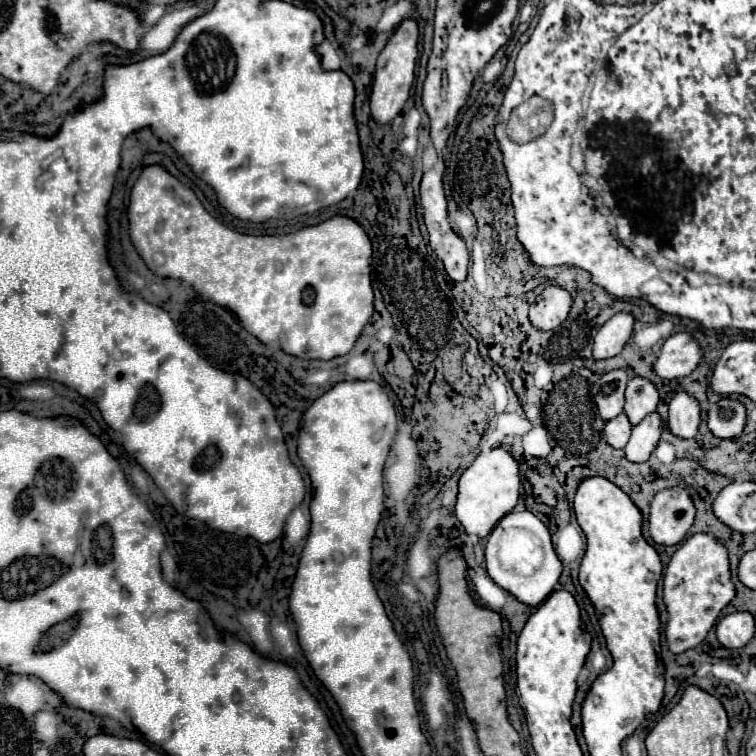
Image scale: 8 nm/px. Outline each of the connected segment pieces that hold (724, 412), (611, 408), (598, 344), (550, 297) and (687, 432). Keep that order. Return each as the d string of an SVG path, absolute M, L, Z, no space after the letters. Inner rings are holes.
M724 397L708 409L708 427L720 439L740 437L746 425L746 405Z
M614 369L610 373L604 373L592 385L592 397L596 401L600 417L604 421L622 413L626 385L628 385L628 375L624 369Z
M616 313L612 319L608 319L594 337L594 357L608 359L618 355L630 341L634 333L634 323L636 319L632 313Z
M550 285L532 303L530 321L542 331L556 329L568 317L570 307L572 307L572 297L568 289L560 285Z
M680 391L674 395L674 399L670 401L670 409L668 409L668 429L682 437L694 437L698 433L698 425L702 421L700 415L700 403L694 395Z

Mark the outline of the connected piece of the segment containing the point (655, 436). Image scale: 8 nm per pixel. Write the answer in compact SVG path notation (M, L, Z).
M652 411L648 417L644 417L630 435L630 441L624 447L626 459L634 463L644 463L652 455L654 447L660 441L662 433L662 417L658 411Z

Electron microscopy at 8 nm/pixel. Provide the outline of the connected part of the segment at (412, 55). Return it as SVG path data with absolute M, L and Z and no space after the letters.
M404 19L396 31L390 35L386 47L378 55L378 65L376 65L376 75L374 75L374 87L370 95L370 109L372 117L378 123L388 123L392 121L404 107L410 87L414 83L414 67L416 67L416 57L418 57L418 23L414 19Z

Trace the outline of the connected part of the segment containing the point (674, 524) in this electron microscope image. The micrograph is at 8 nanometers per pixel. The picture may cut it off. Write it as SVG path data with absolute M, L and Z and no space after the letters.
M668 487L656 493L650 505L650 535L660 545L680 543L694 523L696 507L684 487Z

